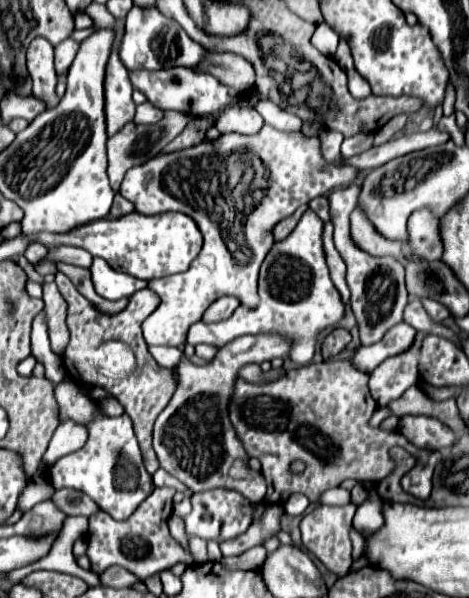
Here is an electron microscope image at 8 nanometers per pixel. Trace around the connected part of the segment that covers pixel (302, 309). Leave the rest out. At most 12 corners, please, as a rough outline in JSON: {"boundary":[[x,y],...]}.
{"boundary":[[306,210],[276,240],[260,304],[188,332],[222,348],[244,334],[294,340],[308,364],[318,332],[344,316],[324,260],[322,220]]}

